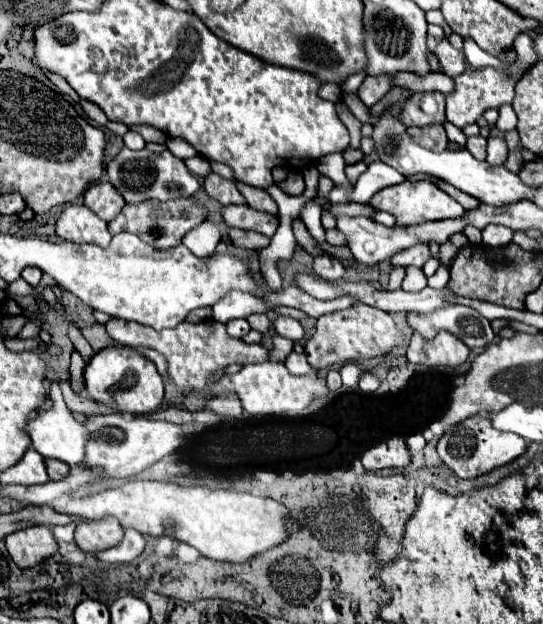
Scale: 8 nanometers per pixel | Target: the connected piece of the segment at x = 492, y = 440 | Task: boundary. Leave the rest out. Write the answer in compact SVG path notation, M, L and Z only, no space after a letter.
M471 416L455 426L451 426L437 444L437 452L459 478L477 478L479 474L485 474L497 466L509 464L521 454L525 454L527 442L521 436L515 436L513 432L499 432L489 416Z

